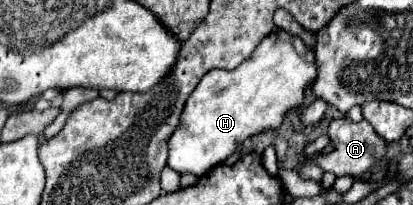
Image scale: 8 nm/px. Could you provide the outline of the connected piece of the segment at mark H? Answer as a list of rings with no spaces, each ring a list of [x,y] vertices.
[[[282,29],[272,31],[268,37],[264,37],[258,43],[250,59],[240,63],[236,69],[232,71],[212,69],[208,71],[208,75],[202,77],[196,91],[186,101],[178,129],[168,141],[168,147],[170,147],[168,165],[178,173],[194,173],[198,177],[206,175],[212,167],[226,161],[238,149],[238,145],[242,145],[248,137],[254,137],[266,131],[276,131],[282,125],[288,111],[302,107],[306,89],[314,83],[314,79],[316,79],[314,49],[308,47],[300,37],[288,35]]]

